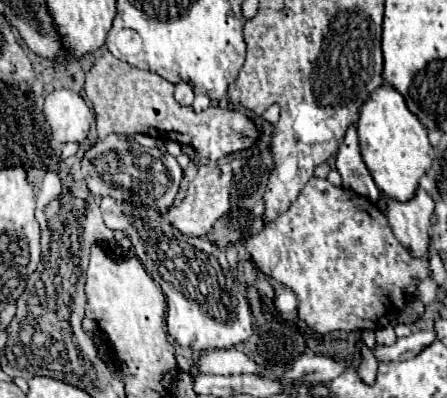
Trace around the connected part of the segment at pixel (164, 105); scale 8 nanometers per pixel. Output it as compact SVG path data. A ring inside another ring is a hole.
M104 53L86 77L86 95L94 105L98 137L106 139L112 133L144 133L162 141L176 141L190 145L194 151L210 161L226 155L252 149L262 135L258 125L240 111L210 105L204 111L184 107L174 99L174 83L152 73L136 69L110 53Z

